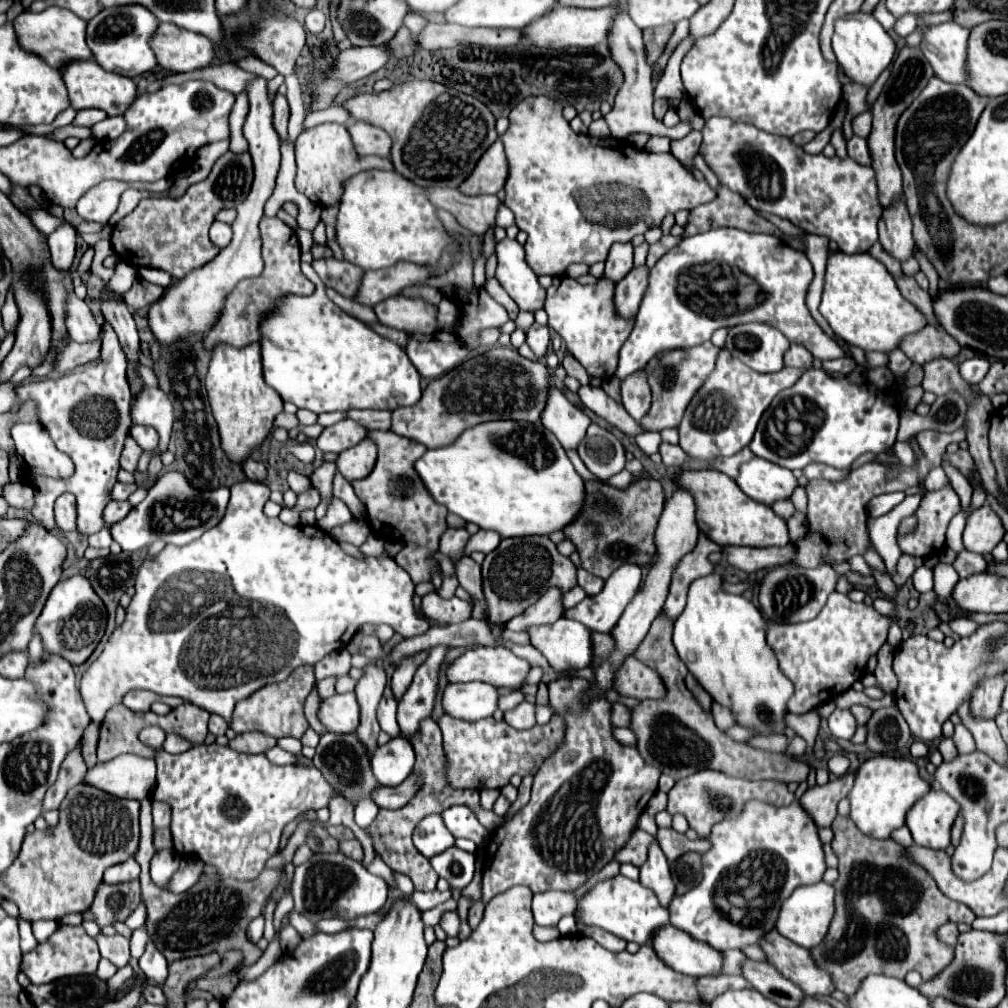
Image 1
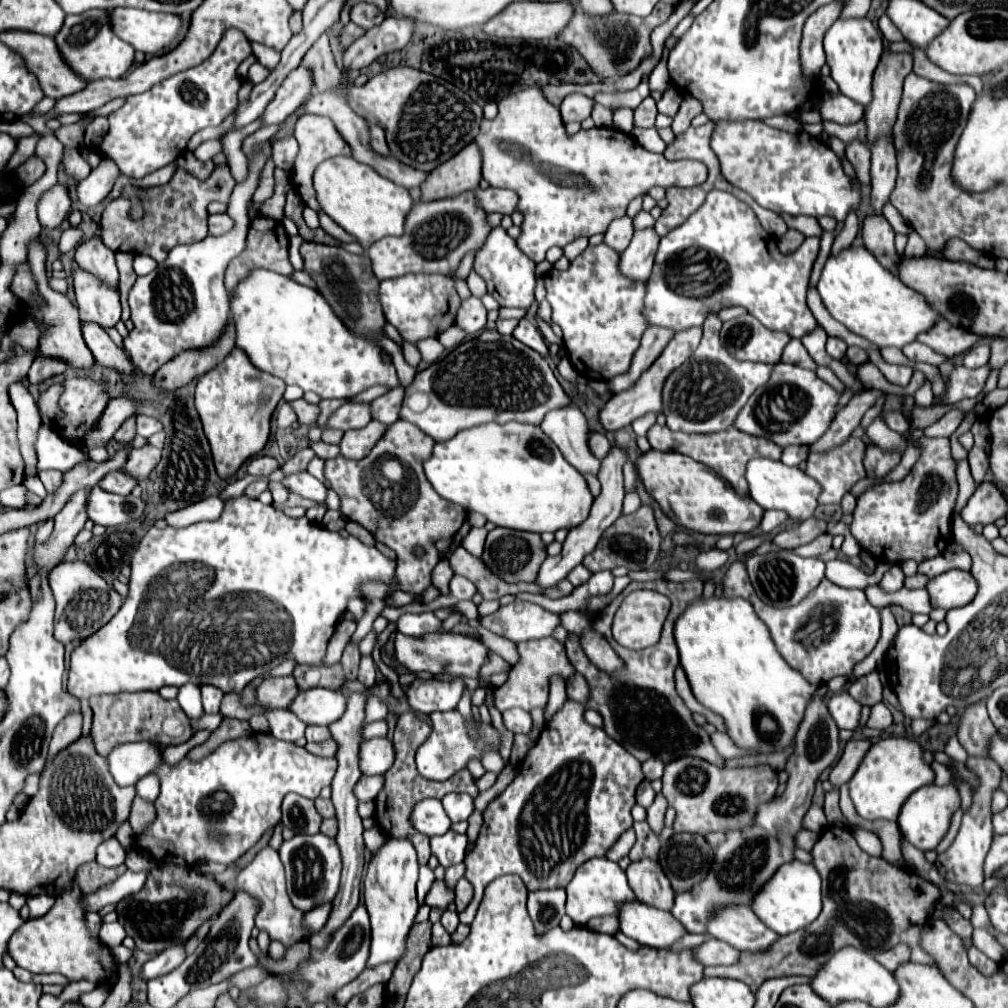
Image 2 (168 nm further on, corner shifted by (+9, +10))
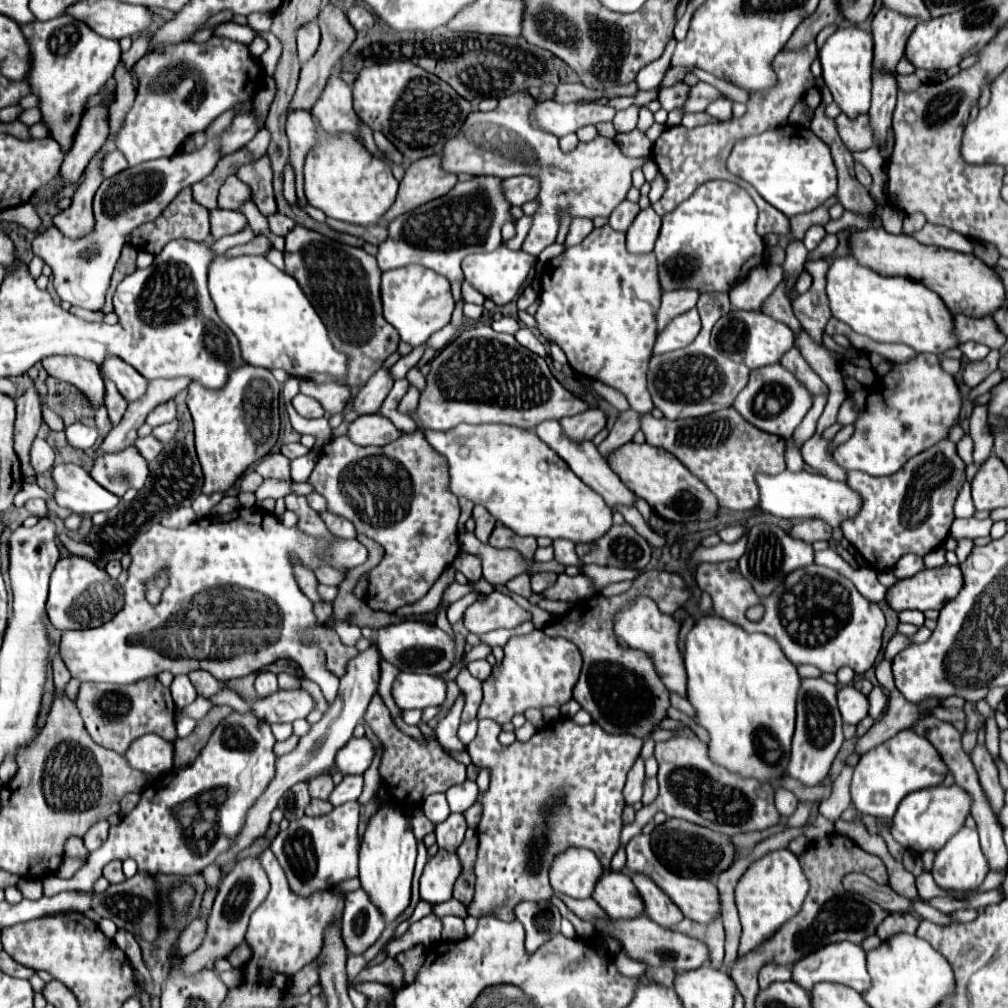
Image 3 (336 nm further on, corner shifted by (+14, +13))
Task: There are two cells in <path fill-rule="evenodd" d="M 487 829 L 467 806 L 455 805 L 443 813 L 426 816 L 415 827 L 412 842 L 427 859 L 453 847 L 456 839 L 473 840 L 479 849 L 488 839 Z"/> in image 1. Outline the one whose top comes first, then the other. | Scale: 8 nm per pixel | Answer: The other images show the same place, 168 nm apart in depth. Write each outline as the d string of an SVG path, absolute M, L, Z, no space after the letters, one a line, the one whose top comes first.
M451 806L441 813L441 817L454 838L473 840L479 849L485 846L489 832L467 806Z
M441 813L426 816L415 827L412 842L427 859L453 847L456 838L449 832Z

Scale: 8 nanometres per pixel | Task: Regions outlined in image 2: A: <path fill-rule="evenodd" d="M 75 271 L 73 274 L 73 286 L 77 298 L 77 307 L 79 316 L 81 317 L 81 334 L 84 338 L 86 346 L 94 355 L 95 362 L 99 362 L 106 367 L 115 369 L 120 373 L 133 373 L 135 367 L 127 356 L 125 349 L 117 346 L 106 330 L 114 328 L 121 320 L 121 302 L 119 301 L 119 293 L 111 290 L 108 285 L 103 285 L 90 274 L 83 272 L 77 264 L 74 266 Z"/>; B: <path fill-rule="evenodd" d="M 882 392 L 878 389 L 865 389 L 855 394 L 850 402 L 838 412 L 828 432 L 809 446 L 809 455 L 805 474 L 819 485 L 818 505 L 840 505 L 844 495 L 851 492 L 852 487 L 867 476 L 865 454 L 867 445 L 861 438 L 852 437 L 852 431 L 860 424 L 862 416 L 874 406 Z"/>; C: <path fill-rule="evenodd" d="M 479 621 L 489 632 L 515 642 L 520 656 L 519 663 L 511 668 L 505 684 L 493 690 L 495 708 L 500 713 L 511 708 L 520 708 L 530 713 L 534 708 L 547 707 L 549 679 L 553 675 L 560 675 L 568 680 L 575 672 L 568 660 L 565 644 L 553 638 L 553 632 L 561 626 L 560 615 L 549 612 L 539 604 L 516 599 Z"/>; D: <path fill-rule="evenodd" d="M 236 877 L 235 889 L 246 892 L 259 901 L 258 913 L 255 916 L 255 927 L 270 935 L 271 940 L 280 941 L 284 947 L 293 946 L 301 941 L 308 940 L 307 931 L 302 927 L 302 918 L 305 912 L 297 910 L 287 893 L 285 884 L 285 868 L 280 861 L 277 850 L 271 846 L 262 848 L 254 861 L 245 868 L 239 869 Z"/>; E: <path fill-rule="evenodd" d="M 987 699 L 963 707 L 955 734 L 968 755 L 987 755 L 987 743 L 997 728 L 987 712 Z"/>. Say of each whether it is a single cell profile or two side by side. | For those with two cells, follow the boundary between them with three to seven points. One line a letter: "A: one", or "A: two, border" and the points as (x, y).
A: two, border (81, 319), (93, 320), (105, 330)
B: two, border (851, 437), (839, 446), (826, 452), (809, 453)
C: two, border (552, 637), (548, 636), (522, 641), (517, 645)
D: one
E: one

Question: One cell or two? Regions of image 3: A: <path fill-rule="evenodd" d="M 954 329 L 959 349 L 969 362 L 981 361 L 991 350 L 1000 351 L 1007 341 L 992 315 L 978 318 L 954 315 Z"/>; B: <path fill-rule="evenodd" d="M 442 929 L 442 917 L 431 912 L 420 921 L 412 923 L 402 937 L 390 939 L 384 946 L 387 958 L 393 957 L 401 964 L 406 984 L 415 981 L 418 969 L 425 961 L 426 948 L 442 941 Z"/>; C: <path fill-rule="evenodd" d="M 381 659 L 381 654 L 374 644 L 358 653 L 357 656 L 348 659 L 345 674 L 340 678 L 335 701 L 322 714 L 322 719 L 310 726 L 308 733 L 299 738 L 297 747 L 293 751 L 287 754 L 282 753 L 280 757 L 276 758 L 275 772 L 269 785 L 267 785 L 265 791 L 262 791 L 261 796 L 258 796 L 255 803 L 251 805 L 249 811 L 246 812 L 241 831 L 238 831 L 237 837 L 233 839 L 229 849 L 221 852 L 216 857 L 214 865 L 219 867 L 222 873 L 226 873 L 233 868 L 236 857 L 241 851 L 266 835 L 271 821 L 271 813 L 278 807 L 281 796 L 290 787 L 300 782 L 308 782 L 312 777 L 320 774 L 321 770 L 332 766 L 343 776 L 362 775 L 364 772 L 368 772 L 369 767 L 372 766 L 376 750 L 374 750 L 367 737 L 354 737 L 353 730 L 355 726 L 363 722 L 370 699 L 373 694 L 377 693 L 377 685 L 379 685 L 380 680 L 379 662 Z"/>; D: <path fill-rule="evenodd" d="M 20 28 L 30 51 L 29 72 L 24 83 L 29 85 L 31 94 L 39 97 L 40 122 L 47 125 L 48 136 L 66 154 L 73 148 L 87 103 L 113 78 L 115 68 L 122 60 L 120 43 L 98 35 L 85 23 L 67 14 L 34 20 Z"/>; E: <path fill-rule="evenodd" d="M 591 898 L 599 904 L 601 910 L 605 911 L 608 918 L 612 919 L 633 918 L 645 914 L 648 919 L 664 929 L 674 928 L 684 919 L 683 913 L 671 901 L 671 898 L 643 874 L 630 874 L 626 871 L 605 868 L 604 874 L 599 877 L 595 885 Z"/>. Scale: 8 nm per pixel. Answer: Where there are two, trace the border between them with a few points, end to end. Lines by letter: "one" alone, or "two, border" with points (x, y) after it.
A: two, border (960, 344), (966, 340), (974, 340), (992, 349)
B: two, border (425, 948), (420, 944), (411, 946), (407, 950), (401, 950), (395, 957)
C: two, border (353, 735), (334, 754), (334, 765)
D: one
E: two, border (630, 874), (630, 879), (640, 896), (644, 913)

